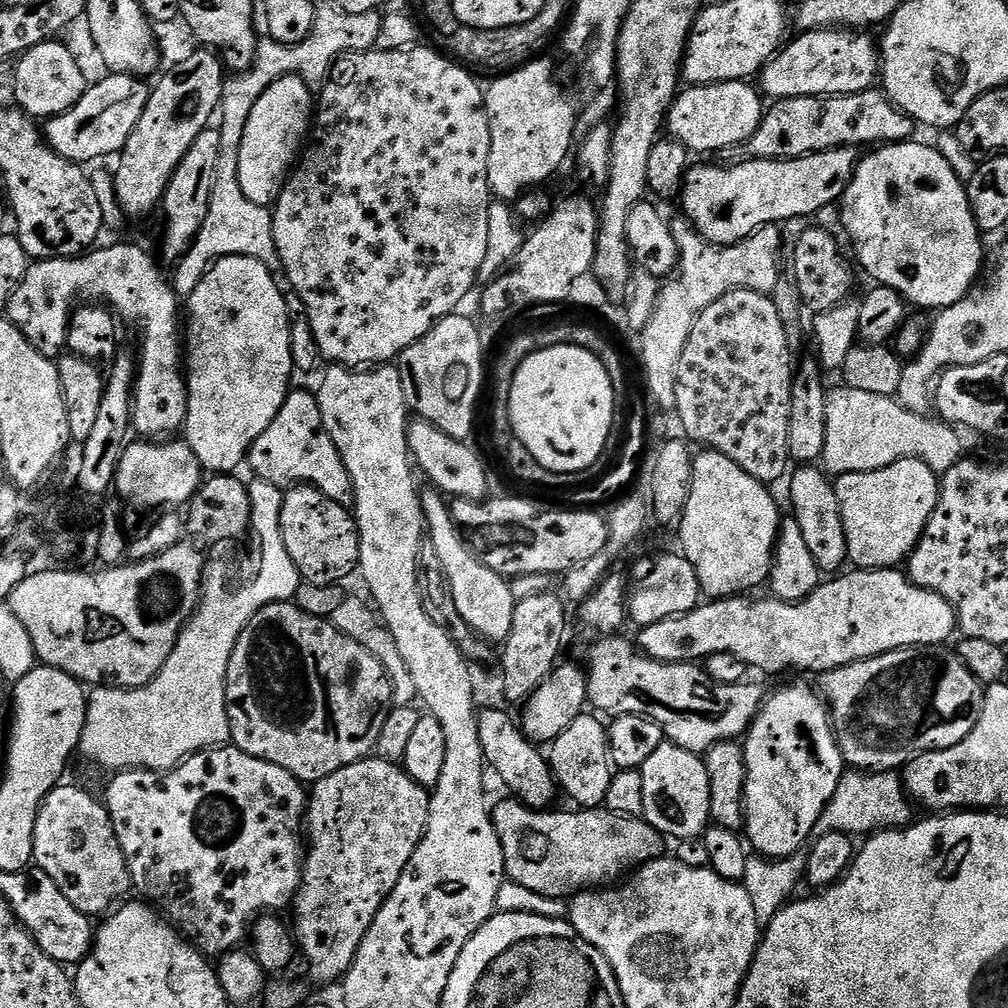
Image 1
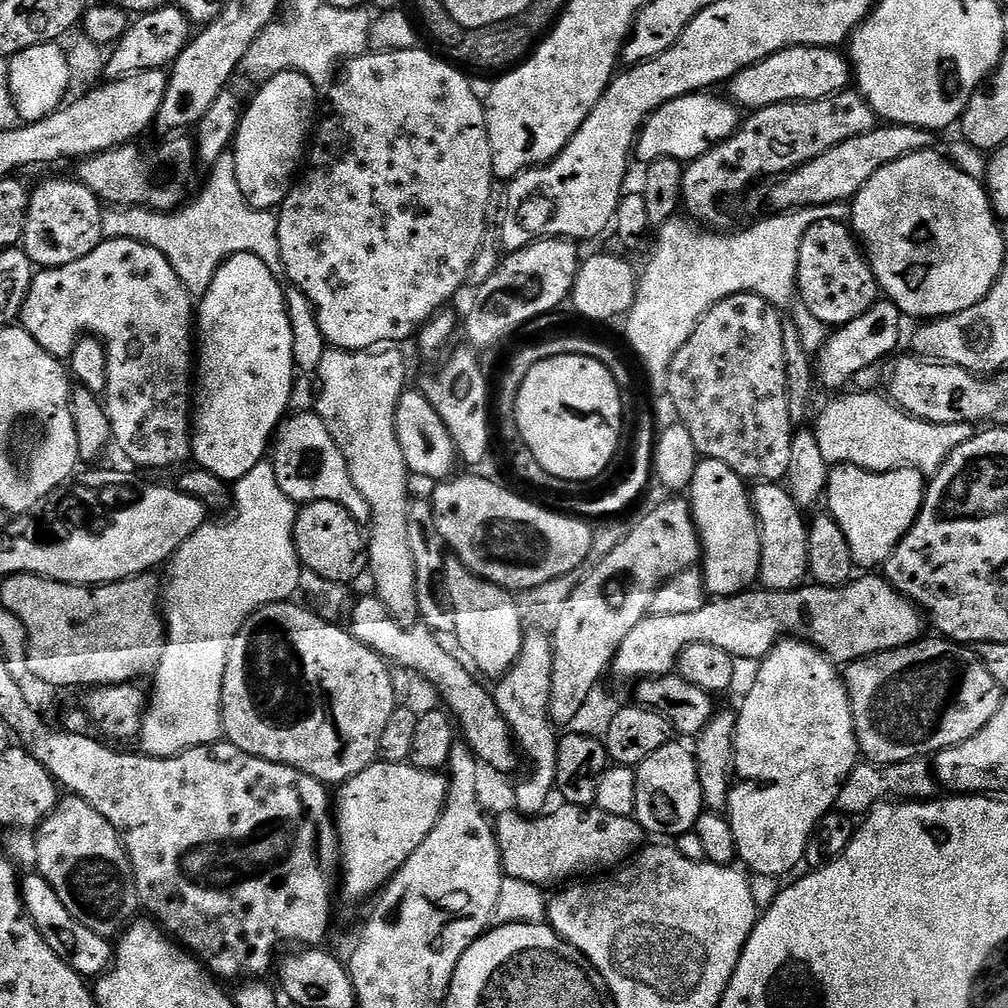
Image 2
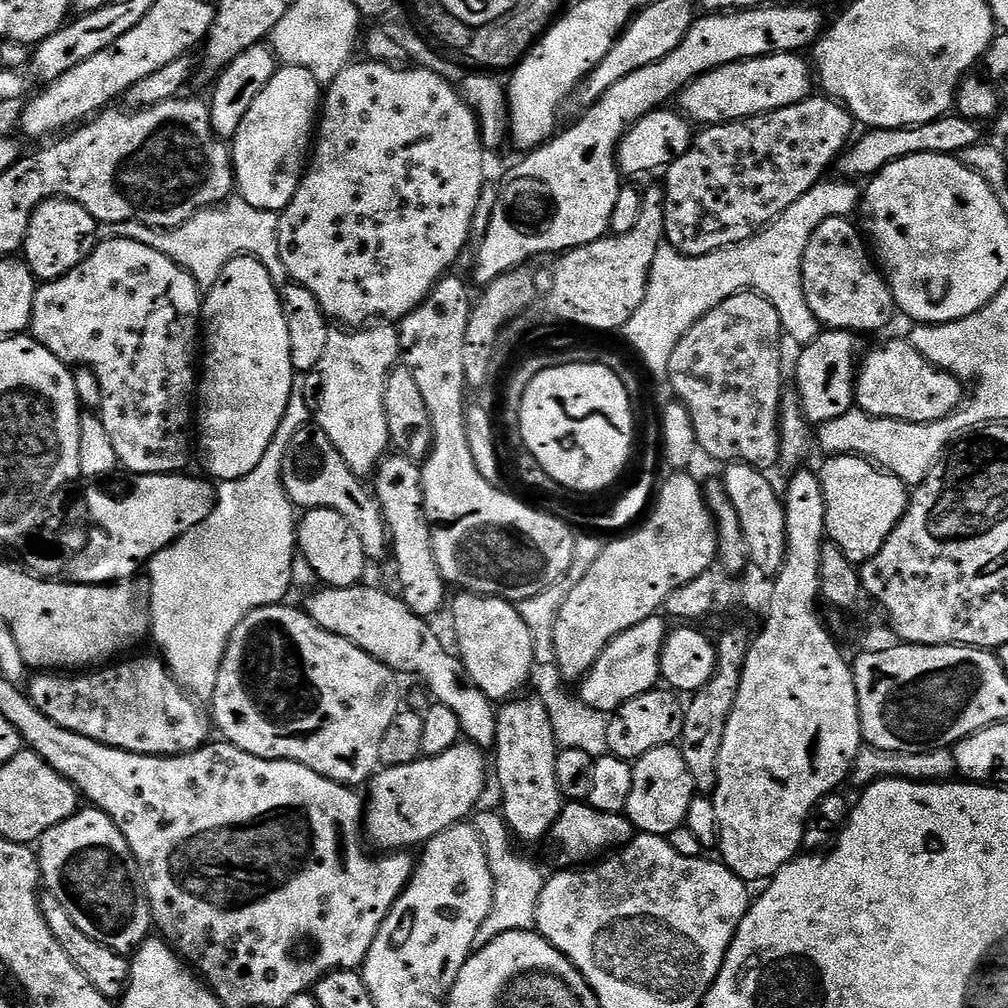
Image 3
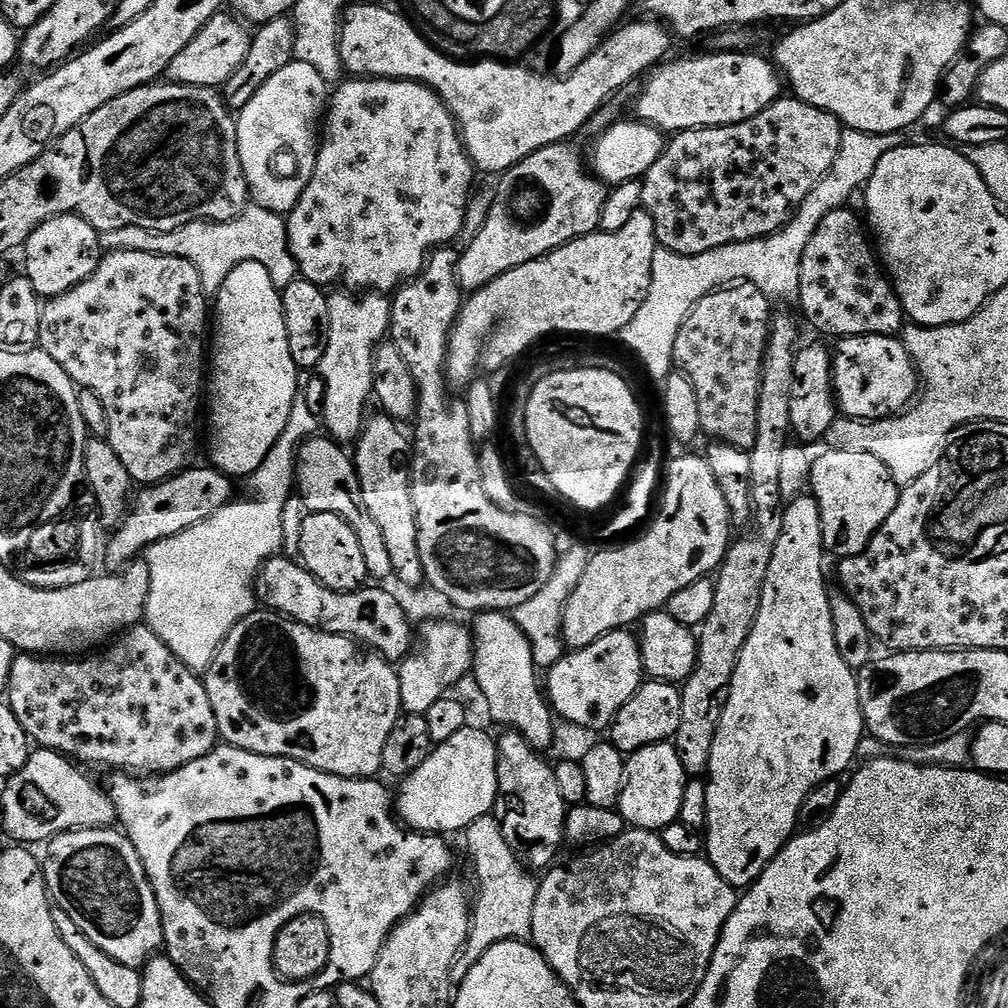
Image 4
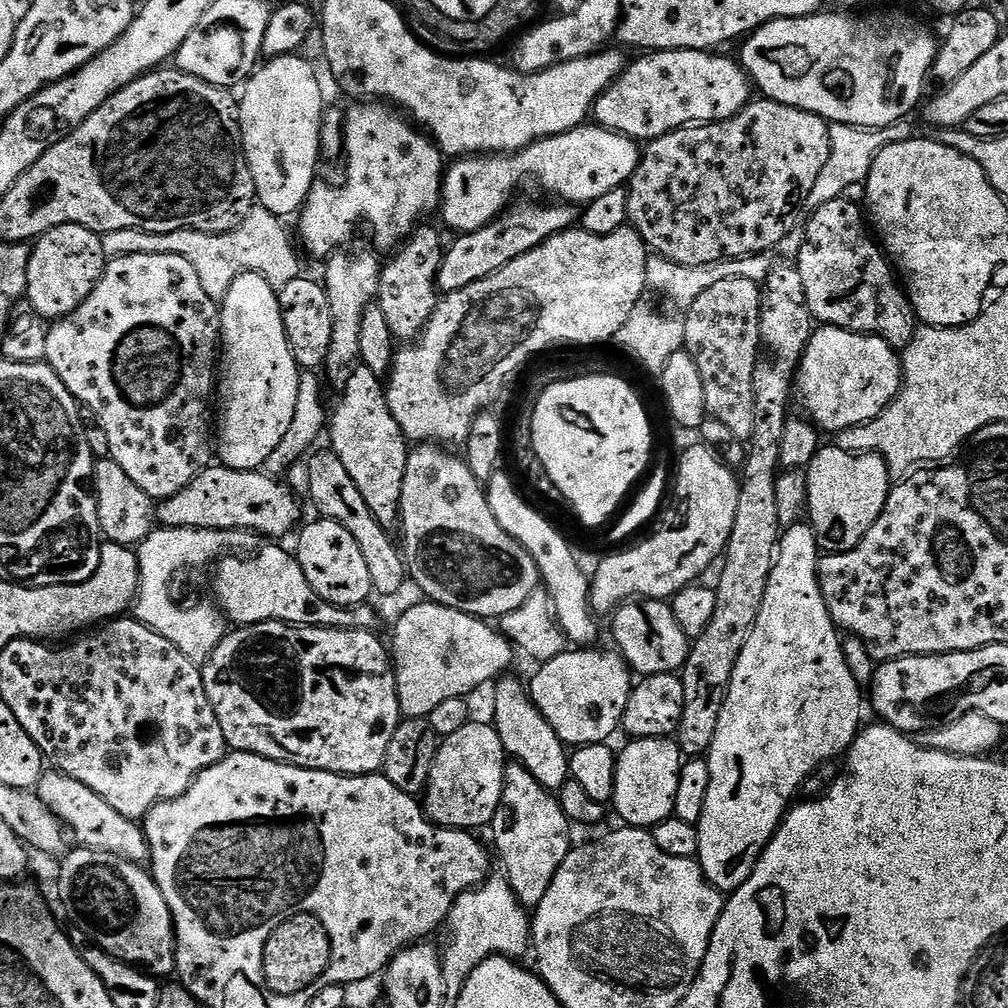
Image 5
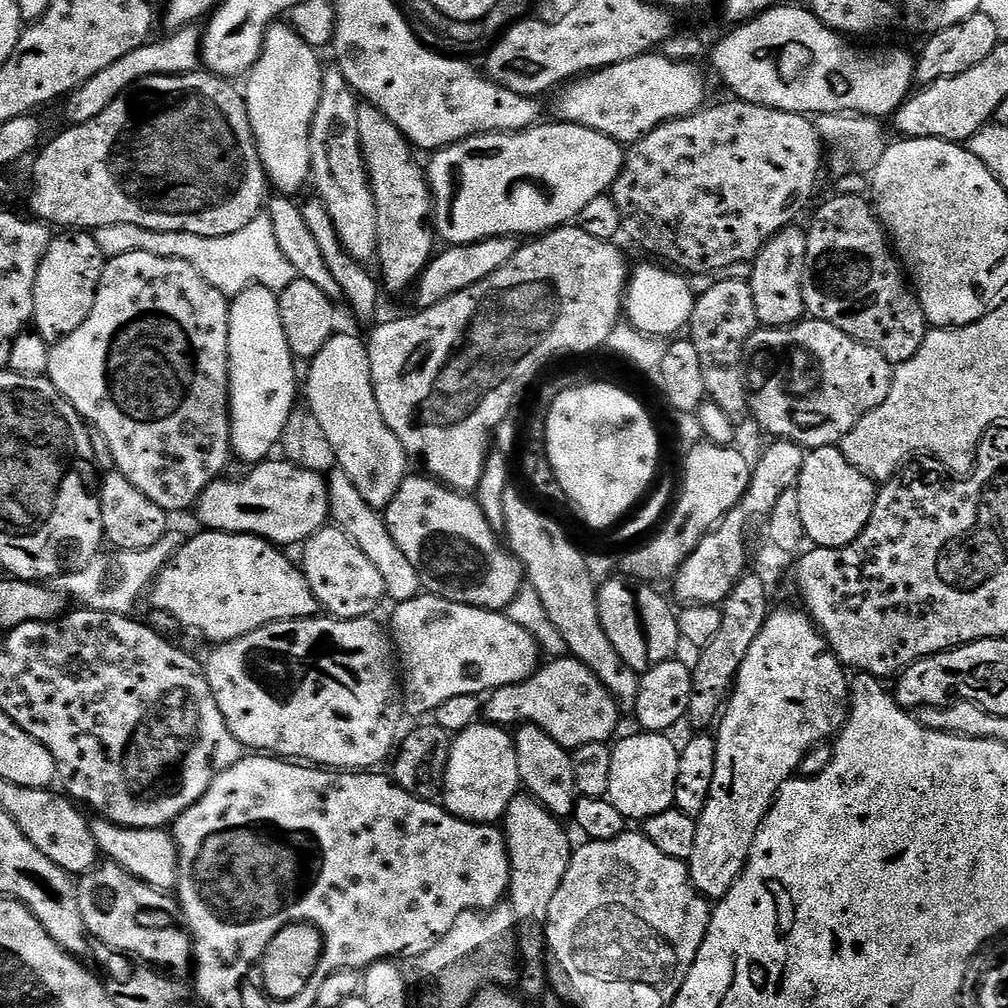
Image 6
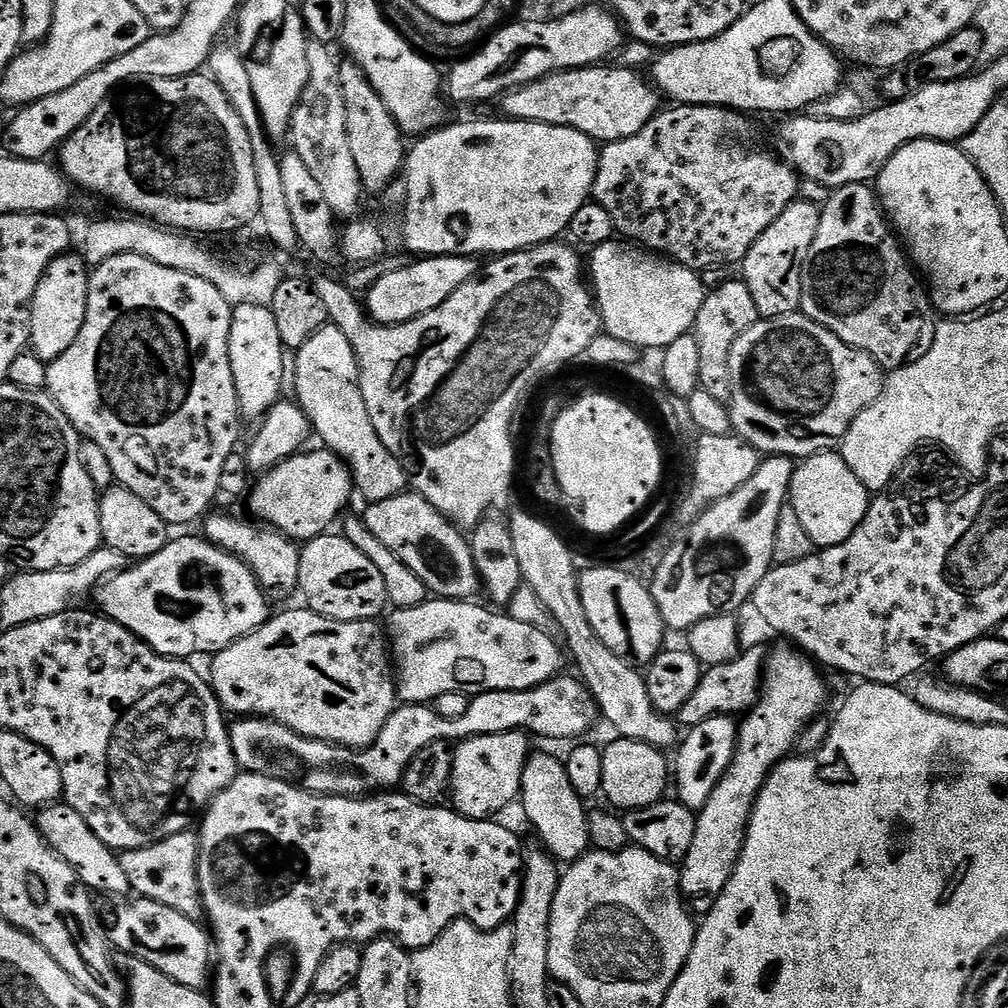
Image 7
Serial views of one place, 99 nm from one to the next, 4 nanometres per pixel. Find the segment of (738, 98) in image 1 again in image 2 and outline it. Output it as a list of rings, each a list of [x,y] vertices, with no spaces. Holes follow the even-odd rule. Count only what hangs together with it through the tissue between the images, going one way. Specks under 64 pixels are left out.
[[[697,94],[674,98],[670,102],[666,102],[657,112],[653,112],[645,120],[644,126],[636,138],[635,159],[640,159],[641,165],[644,166],[653,164],[658,158],[674,158],[681,162],[691,162],[709,152],[712,145],[721,144],[726,138],[733,136],[742,123],[742,116],[739,116],[741,113],[738,111],[737,105],[733,104],[731,99],[719,100],[718,97],[712,95],[716,94]]]

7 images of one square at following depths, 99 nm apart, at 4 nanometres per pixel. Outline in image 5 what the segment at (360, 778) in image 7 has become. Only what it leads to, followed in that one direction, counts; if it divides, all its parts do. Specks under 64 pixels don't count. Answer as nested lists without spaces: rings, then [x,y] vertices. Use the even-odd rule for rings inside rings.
[[[565,650],[562,654],[558,654],[558,658],[553,660],[543,661],[539,665],[540,668],[536,672],[536,677],[532,680],[532,688],[530,684],[530,695],[532,701],[536,703],[536,709],[541,712],[544,717],[550,722],[550,726],[554,726],[554,730],[558,734],[558,738],[565,744],[565,746],[579,746],[581,744],[603,744],[611,741],[611,736],[615,734],[616,728],[618,729],[624,722],[624,711],[628,705],[628,699],[632,693],[634,687],[634,673],[631,668],[628,667],[627,660],[620,655],[619,651],[611,650],[612,652],[592,652],[596,650]]]

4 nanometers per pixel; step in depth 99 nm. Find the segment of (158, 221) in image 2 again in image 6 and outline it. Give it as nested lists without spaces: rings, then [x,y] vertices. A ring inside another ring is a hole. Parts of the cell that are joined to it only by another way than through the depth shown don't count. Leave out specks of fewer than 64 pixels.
[[[266,214],[256,216],[250,226],[245,226],[235,234],[214,238],[189,232],[155,232],[129,224],[102,226],[95,229],[94,235],[98,250],[102,250],[106,258],[145,252],[158,254],[158,258],[178,258],[182,262],[190,262],[190,266],[194,266],[194,270],[198,270],[198,274],[202,274],[202,278],[206,278],[206,282],[210,282],[214,290],[229,298],[253,284],[261,284],[278,294],[286,290],[290,282],[298,279],[294,266],[290,266],[286,254],[282,254],[282,249],[278,247],[278,238],[274,238],[274,226],[270,226],[270,218]]]

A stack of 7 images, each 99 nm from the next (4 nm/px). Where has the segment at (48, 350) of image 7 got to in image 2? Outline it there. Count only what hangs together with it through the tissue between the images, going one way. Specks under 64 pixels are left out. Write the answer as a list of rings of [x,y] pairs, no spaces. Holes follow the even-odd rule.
[[[75,178],[44,180],[31,189],[24,223],[24,252],[37,269],[61,268],[78,258],[86,258],[104,239],[100,213],[102,201]]]

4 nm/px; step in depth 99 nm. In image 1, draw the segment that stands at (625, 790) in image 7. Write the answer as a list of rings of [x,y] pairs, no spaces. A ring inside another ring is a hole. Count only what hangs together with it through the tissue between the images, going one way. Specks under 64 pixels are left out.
[[[666,742],[646,758],[646,762],[638,769],[642,774],[642,806],[643,819],[650,826],[657,828],[665,838],[673,841],[695,840],[703,837],[710,827],[712,815],[710,814],[710,778],[706,774],[703,759],[697,753],[686,750],[677,744]]]

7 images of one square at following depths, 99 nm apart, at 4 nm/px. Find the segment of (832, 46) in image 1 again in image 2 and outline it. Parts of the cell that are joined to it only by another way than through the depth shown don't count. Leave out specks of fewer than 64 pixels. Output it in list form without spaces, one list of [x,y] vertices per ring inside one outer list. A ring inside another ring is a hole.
[[[787,48],[754,66],[742,69],[728,81],[727,95],[733,104],[747,110],[769,108],[771,104],[787,104],[797,100],[821,100],[849,87],[850,64],[840,54],[835,48]]]

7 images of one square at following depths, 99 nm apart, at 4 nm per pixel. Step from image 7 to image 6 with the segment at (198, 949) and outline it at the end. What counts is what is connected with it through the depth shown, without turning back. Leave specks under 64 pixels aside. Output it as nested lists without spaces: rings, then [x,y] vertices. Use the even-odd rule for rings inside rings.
[[[100,862],[79,877],[76,893],[82,922],[93,941],[105,944],[113,953],[135,958],[177,977],[184,978],[187,972],[189,975],[194,960],[192,934],[184,922],[179,903],[167,891],[150,887],[114,863]]]

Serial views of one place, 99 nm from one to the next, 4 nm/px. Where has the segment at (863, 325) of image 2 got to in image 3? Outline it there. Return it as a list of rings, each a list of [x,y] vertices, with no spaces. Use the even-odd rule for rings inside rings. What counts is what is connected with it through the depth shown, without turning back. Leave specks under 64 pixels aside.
[[[824,330],[818,338],[814,338],[814,342],[805,344],[799,349],[794,391],[800,395],[804,416],[813,426],[823,426],[826,422],[842,418],[842,414],[853,411],[858,371],[856,340],[857,337],[851,332]]]

